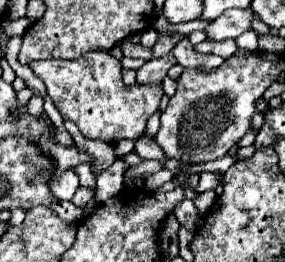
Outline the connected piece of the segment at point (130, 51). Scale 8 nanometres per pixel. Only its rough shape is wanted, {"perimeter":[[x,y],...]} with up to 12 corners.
{"perimeter":[[127,40],[120,48],[126,57],[153,58],[151,49]]}

